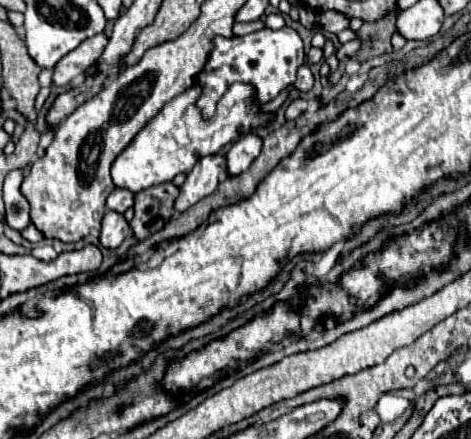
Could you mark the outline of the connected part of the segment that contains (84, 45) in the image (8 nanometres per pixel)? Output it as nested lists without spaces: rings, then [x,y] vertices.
[[[97,34],[93,38],[87,38],[87,42],[81,42],[75,50],[71,50],[71,54],[65,54],[55,64],[53,84],[65,86],[75,76],[85,74],[87,68],[99,60],[99,54],[103,54],[105,46],[107,46],[107,36],[105,34]]]

